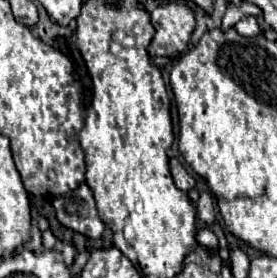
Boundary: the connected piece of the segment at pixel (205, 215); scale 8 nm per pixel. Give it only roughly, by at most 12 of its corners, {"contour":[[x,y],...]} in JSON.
{"contour":[[201,193],[197,215],[203,223],[213,225],[215,211],[209,193]]}

